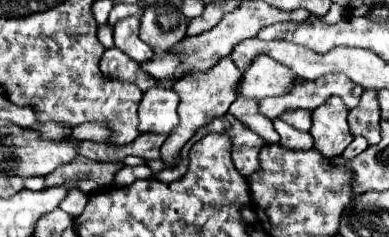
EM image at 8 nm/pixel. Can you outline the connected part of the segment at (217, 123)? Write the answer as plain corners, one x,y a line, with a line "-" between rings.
225,113
217,119
213,119
213,123
205,125
201,131
205,133
223,133
231,139
231,157
233,163
237,167
237,171
247,177
253,171
257,171
259,167
259,151
263,147
261,137
257,137
255,133
251,133
241,121
237,121
231,113

